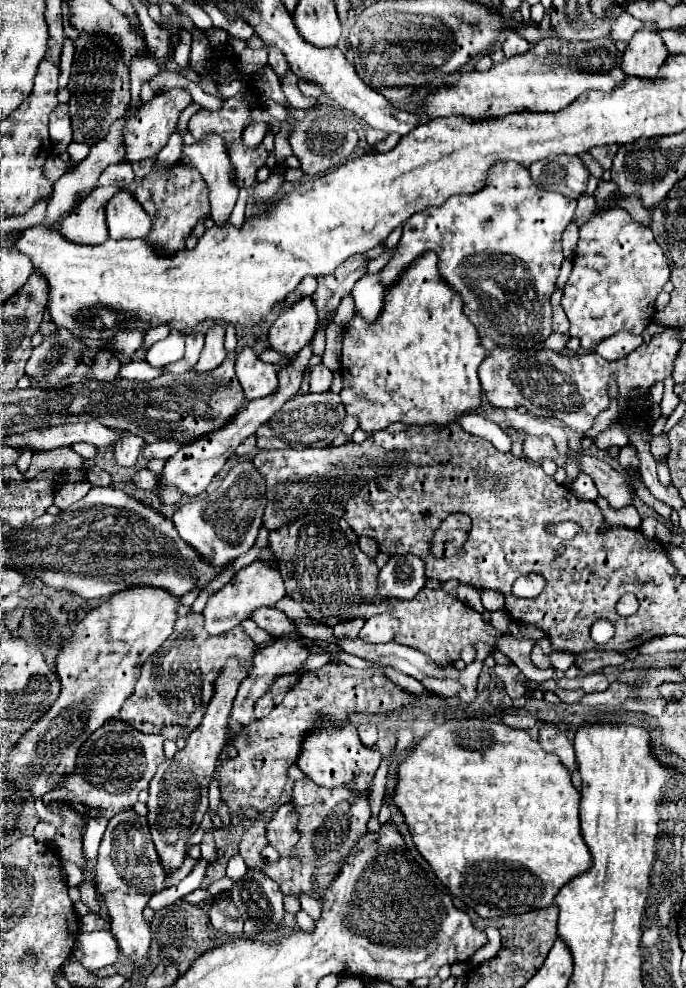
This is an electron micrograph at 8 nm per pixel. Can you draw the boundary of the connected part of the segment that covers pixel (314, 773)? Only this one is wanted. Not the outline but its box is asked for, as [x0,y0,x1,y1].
[298,721,382,793]

